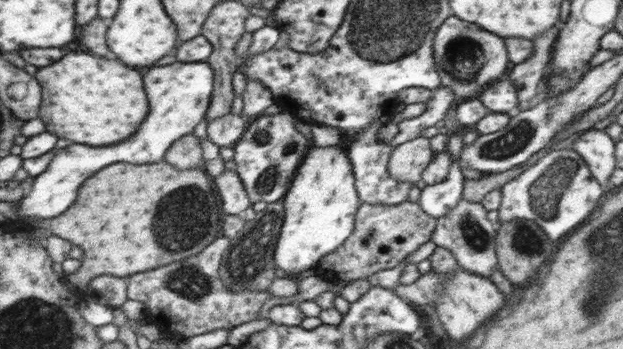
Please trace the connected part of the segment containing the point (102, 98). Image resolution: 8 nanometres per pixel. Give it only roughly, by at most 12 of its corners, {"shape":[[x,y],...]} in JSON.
{"shape":[[71,52],[39,70],[39,117],[73,143],[123,142],[141,74]]}

